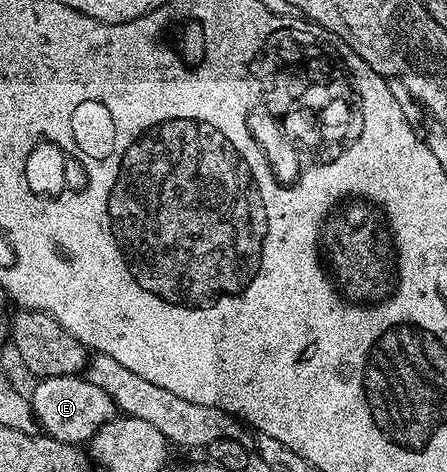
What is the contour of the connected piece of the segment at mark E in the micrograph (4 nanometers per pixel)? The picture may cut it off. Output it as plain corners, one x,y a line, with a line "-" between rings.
80,375
49,377
40,379
37,384
32,395
30,394
32,414
36,416
39,430
49,435
51,439
77,445
87,444
93,433
117,414
118,408
111,397
86,377

